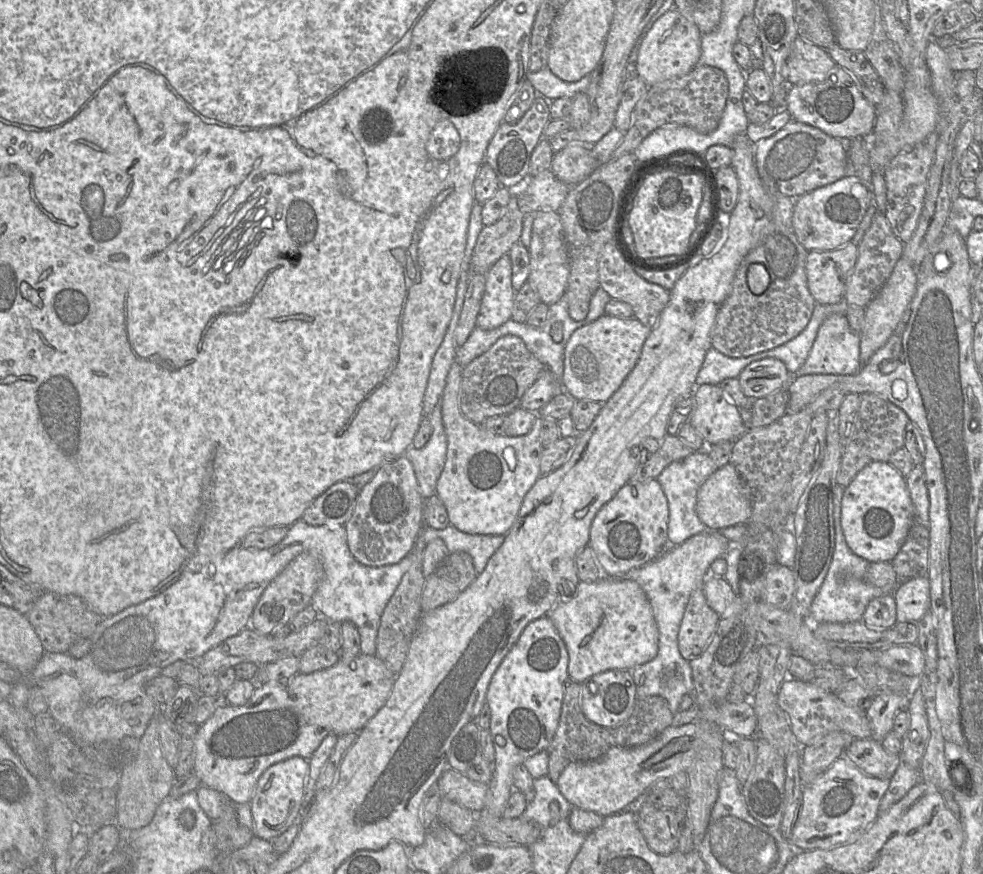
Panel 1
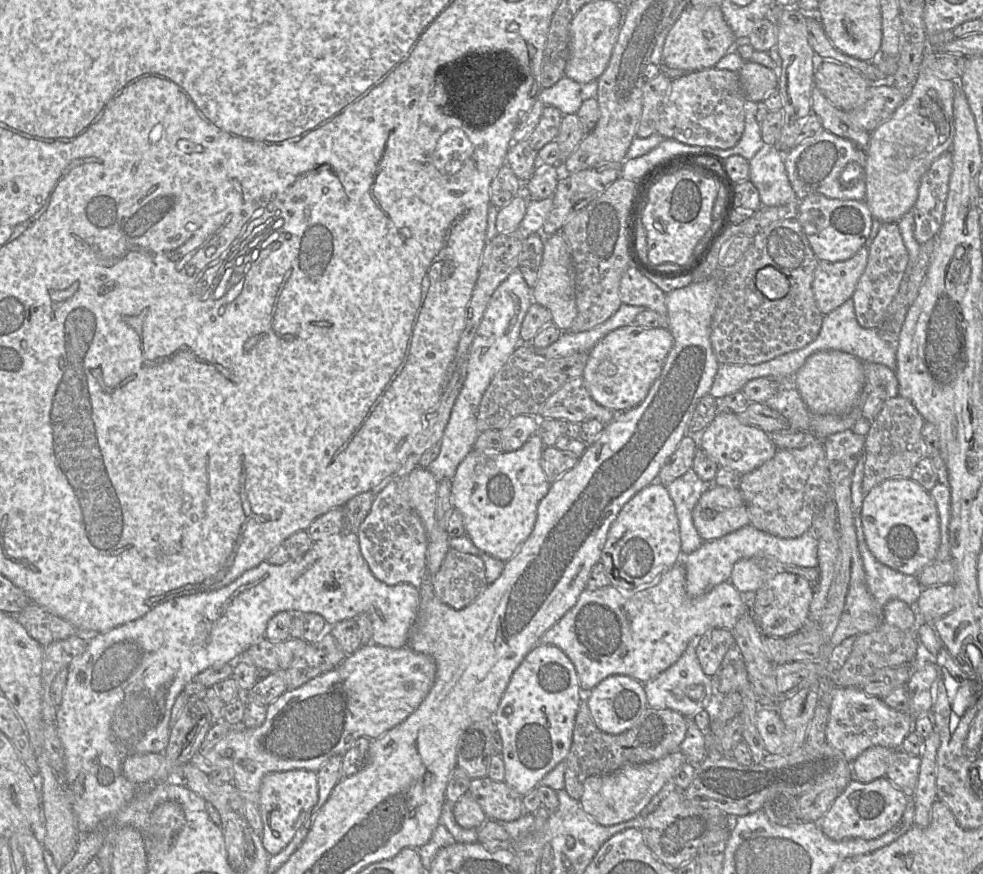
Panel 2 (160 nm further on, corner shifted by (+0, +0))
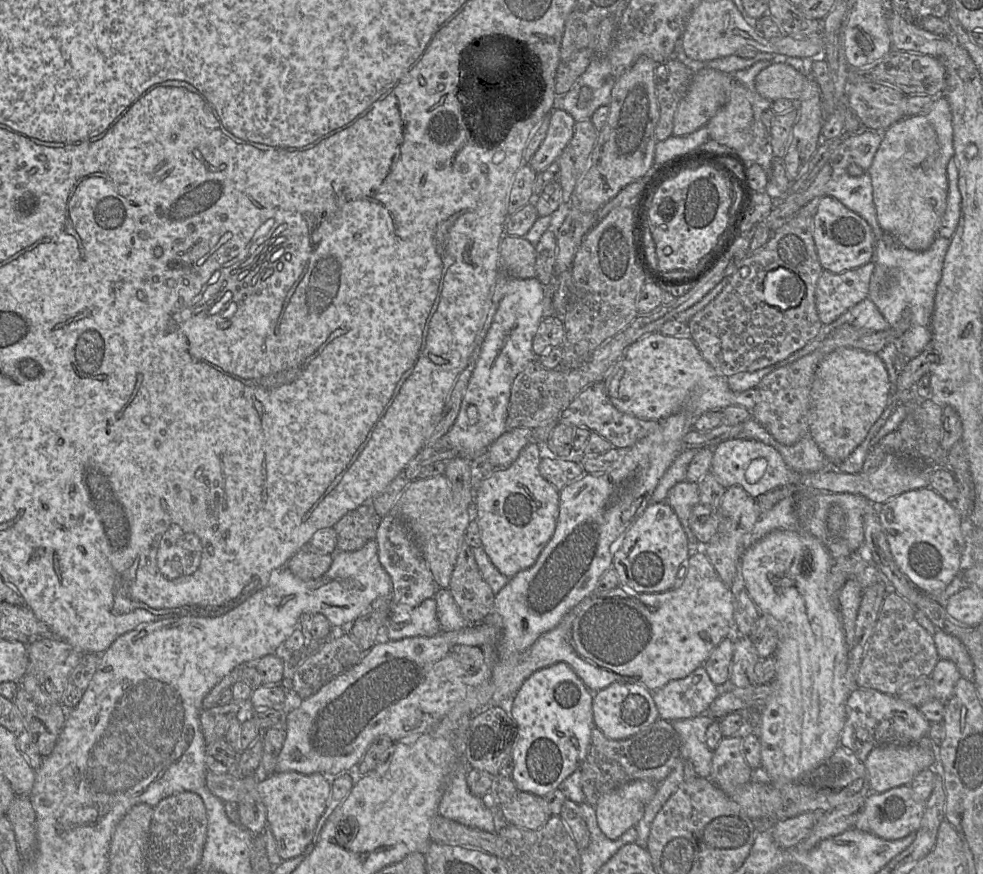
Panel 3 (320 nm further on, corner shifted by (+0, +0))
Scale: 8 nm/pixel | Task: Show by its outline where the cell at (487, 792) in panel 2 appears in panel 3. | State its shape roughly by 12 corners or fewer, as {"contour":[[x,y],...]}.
{"contour":[[523,791],[499,808],[508,824],[531,830],[551,817],[543,797]]}

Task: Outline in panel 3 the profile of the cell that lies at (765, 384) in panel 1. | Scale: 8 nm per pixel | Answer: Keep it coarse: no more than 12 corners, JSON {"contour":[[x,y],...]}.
{"contour":[[650,333],[605,376],[644,420],[752,411],[693,339]]}

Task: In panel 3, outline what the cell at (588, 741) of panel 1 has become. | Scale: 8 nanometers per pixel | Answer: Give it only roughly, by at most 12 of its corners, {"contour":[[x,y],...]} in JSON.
{"contour":[[671,722],[607,738],[594,725],[578,767],[585,802],[634,780],[660,784],[681,759]]}

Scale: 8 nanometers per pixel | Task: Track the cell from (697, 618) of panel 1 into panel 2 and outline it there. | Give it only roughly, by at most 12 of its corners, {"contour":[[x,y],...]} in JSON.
{"contour":[[728,629],[700,636],[696,655],[703,672],[716,676],[735,639]]}

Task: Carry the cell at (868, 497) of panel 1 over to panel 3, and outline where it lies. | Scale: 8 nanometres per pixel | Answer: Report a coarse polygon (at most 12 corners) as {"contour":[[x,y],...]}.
{"contour":[[931,487],[878,505],[891,553],[923,593],[961,572],[963,519]]}

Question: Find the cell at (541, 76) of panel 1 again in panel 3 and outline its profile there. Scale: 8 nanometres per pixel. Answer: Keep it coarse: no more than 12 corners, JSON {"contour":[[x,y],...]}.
{"contour":[[595,56],[553,108],[575,122],[609,105],[610,59]]}

